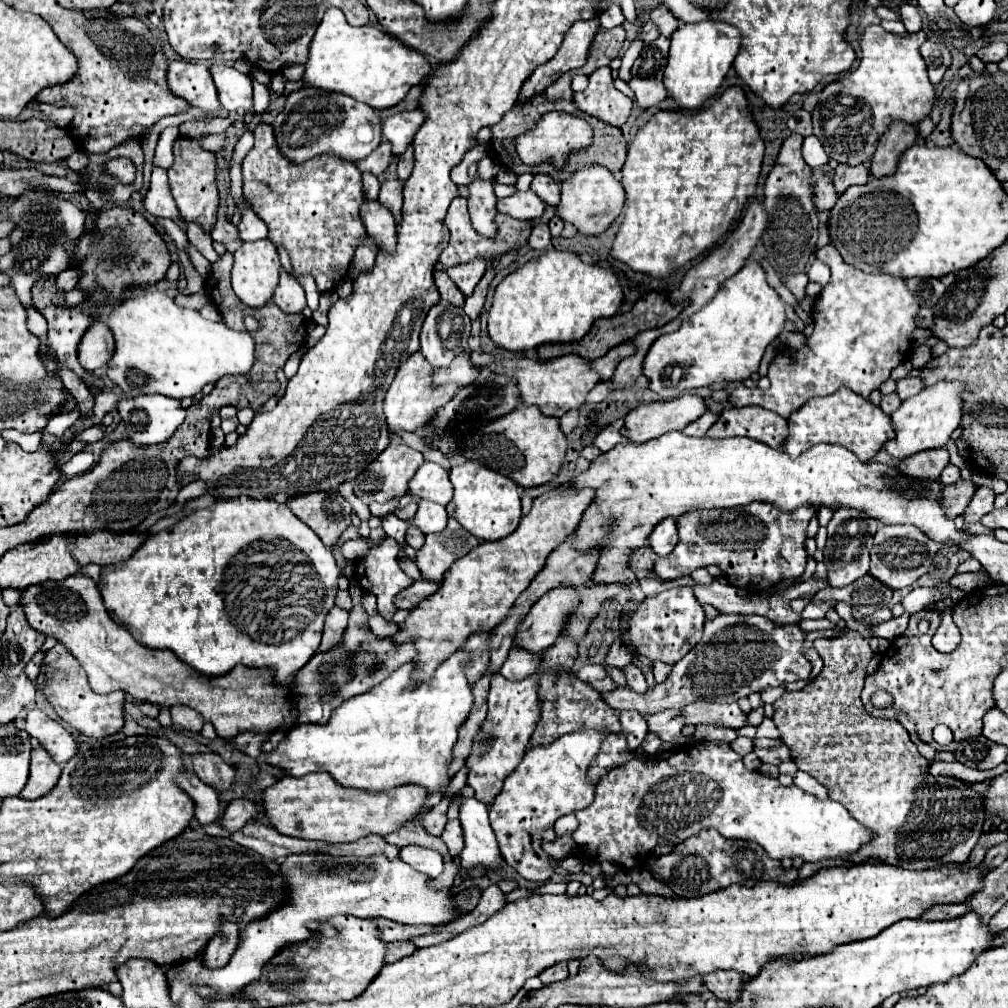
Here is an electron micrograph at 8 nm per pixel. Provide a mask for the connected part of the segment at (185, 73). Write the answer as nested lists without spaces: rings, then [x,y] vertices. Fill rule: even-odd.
[[[174,60],[168,66],[168,86],[172,94],[184,98],[190,106],[202,110],[220,108],[214,80],[208,66]]]

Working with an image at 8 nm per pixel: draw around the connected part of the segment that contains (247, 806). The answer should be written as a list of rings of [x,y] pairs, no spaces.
[[[238,798],[238,800],[232,800],[224,814],[222,814],[222,822],[218,822],[226,832],[236,832],[240,830],[248,820],[256,818],[258,810],[256,810],[256,804],[250,802],[250,800],[244,800],[244,798]]]

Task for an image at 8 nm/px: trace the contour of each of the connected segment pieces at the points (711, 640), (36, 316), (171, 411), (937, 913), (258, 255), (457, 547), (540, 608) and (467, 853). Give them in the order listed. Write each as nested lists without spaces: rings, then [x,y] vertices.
[[[718,614],[704,622],[704,636],[684,658],[678,662],[668,678],[654,688],[648,688],[644,696],[636,694],[628,686],[616,688],[604,694],[606,704],[616,710],[636,712],[662,712],[668,708],[684,708],[694,700],[710,702],[734,702],[752,692],[762,692],[770,686],[782,686],[786,682],[806,680],[810,676],[810,662],[802,653],[806,632],[798,624],[774,626],[770,618],[752,614]]]
[[[28,306],[26,314],[28,314],[28,330],[34,336],[38,336],[40,348],[46,348],[46,320],[42,318],[42,314],[34,306]]]
[[[160,394],[124,398],[118,402],[118,414],[126,424],[128,438],[140,446],[166,442],[186,418],[180,400]]]
[[[940,904],[940,906],[928,908],[922,914],[922,920],[950,920],[950,918],[960,918],[968,910],[970,910],[968,904]]]
[[[268,238],[256,240],[256,242],[246,242],[234,252],[232,288],[246,306],[252,306],[252,308],[264,306],[272,298],[272,294],[278,286],[278,274],[280,274],[280,258],[278,258],[276,246]]]
[[[464,528],[458,530],[442,530],[438,534],[426,534],[426,542],[420,550],[416,550],[416,566],[422,574],[422,578],[440,582],[444,578],[444,572],[468,554],[472,548],[476,548],[480,540],[472,534],[468,534]]]
[[[570,586],[550,590],[530,608],[526,618],[522,618],[514,644],[524,646],[524,650],[530,650],[534,654],[546,650],[546,646],[554,646],[568,614],[576,606],[578,594]]]
[[[476,798],[462,800],[460,822],[466,842],[460,854],[460,866],[466,872],[470,872],[476,866],[482,866],[484,872],[498,872],[504,864],[504,858],[498,848],[496,836],[490,828],[488,808]]]

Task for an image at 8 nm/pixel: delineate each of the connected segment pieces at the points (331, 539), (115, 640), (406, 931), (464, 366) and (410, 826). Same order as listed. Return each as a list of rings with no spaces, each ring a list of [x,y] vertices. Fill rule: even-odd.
[[[336,490],[308,492],[288,500],[288,508],[308,524],[324,542],[324,546],[334,546],[340,534],[352,522],[352,506]]]
[[[80,572],[58,582],[28,586],[20,596],[20,604],[34,630],[56,638],[80,662],[96,694],[122,690],[136,702],[150,702],[160,708],[172,708],[176,704],[190,706],[226,740],[248,730],[264,734],[286,730],[286,726],[294,722],[290,682],[274,682],[274,670],[238,664],[224,676],[204,676],[188,664],[182,664],[172,650],[146,648],[110,618],[96,582]]]
[[[376,918],[374,920],[378,930],[380,930],[380,936],[382,936],[382,942],[394,942],[394,940],[412,940],[414,936],[420,936],[420,934],[428,934],[430,930],[436,930],[438,926],[406,926],[406,924],[398,924],[398,922],[392,922],[392,920],[386,920],[386,918]]]
[[[464,350],[462,354],[458,354],[458,358],[454,358],[454,362],[446,368],[436,370],[434,374],[434,382],[436,384],[444,384],[444,382],[460,382],[462,386],[472,384],[478,378],[480,370],[470,362],[470,350]]]
[[[406,822],[406,826],[402,826],[402,830],[394,830],[394,834],[386,834],[384,836],[386,842],[394,844],[394,846],[408,846],[408,844],[418,844],[418,846],[430,846],[432,850],[440,852],[442,856],[448,854],[448,848],[444,846],[442,838],[430,836],[420,822]]]

